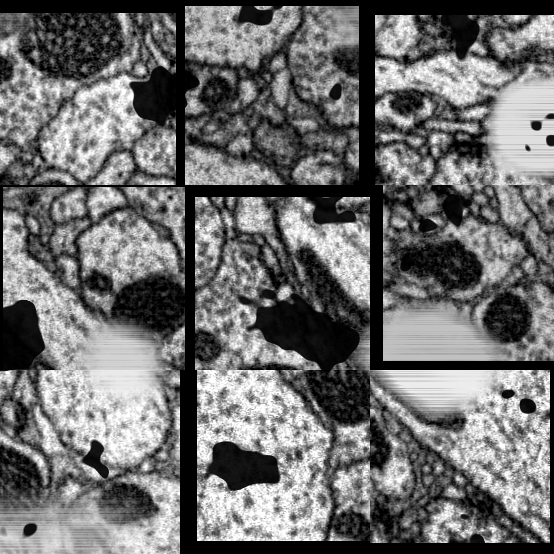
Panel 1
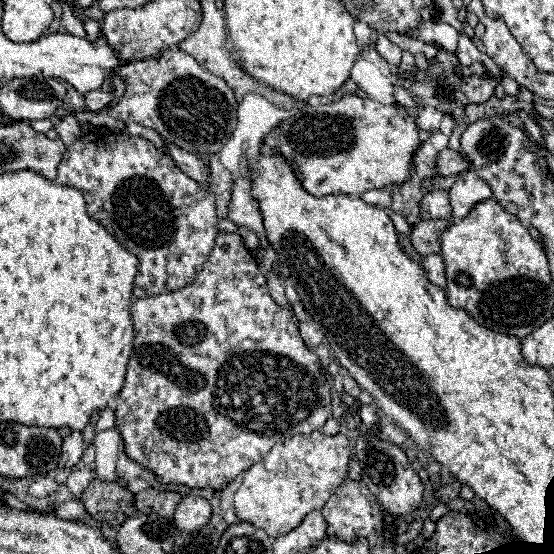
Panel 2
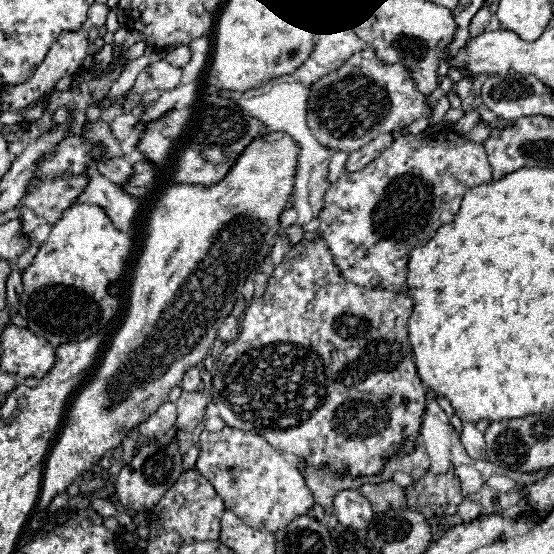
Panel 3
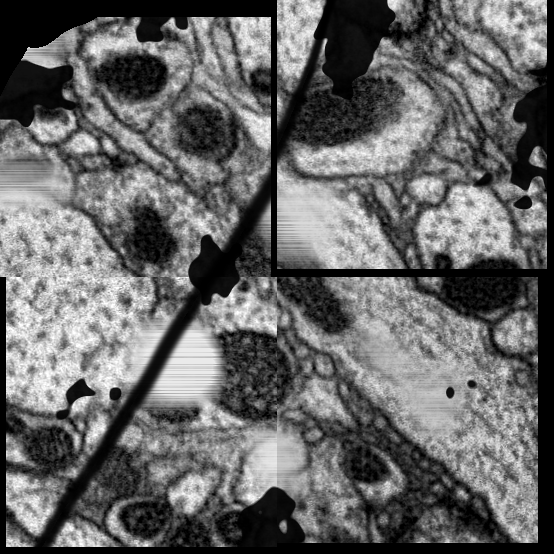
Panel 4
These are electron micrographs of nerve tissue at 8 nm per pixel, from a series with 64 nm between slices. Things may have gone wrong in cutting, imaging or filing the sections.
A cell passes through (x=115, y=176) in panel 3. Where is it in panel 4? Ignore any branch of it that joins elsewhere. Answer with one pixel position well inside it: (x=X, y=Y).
(x=459, y=151)

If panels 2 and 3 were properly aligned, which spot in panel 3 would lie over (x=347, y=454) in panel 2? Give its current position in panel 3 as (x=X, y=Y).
(x=195, y=449)

